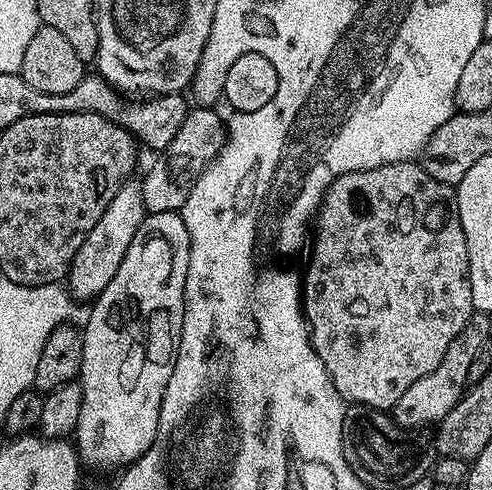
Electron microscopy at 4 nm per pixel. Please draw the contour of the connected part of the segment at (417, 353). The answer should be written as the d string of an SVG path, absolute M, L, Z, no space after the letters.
M419 162L391 163L365 171L351 171L339 175L327 191L320 209L314 216L316 240L312 243L312 260L308 263L308 272L302 275L302 310L308 321L308 334L312 336L312 348L318 353L326 373L330 373L330 381L334 381L334 389L349 404L362 407L375 407L377 411L387 412L395 407L398 397L418 381L418 377L426 377L426 373L434 373L438 369L438 361L446 357L446 349L450 349L450 341L462 333L474 314L470 297L470 277L468 276L468 254L466 253L466 233L462 233L462 221L458 217L458 209L453 192L445 184L440 183L430 173L424 171Z

